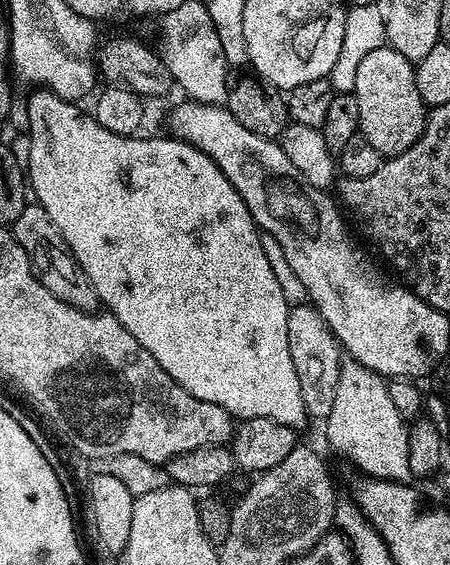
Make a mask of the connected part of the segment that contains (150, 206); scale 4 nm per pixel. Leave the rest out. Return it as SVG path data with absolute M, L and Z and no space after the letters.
M42 89L32 90L32 95L28 97L25 110L27 113L27 122L29 124L29 134L32 141L32 148L29 152L29 163L25 168L25 174L29 180L30 190L33 192L33 199L38 206L45 209L45 213L49 213L49 221L53 221L53 225L57 225L57 229L61 233L63 242L67 244L73 258L79 262L81 269L85 269L85 273L89 277L89 281L93 281L93 289L97 289L100 304L110 314L117 317L117 321L121 321L121 325L125 325L125 329L129 329L129 333L133 333L133 337L137 337L137 341L141 341L141 345L145 345L145 349L149 349L149 353L153 353L153 357L157 357L157 365L161 365L161 369L165 369L165 373L169 373L169 377L173 377L173 381L177 381L177 385L184 387L189 393L193 393L193 397L197 397L201 401L209 401L213 405L221 405L221 409L228 411L236 420L244 419L268 419L269 421L277 421L286 427L302 429L306 423L309 423L309 416L305 409L305 401L301 401L301 384L297 381L297 369L293 369L293 356L289 353L289 337L287 336L287 322L289 321L289 301L285 297L285 293L281 293L281 284L277 281L276 275L273 274L273 265L269 265L269 257L265 257L265 249L261 249L261 232L255 222L255 219L249 213L249 209L245 205L245 201L241 197L241 193L237 193L234 183L230 183L225 173L221 173L221 169L209 157L205 157L205 153L201 149L197 149L193 143L182 143L178 137L166 137L167 139L139 139L140 137L132 137L130 135L118 135L117 133L109 133L109 129L101 126L90 114L87 115L83 111L78 111L74 102L57 97L52 91L44 91Z

